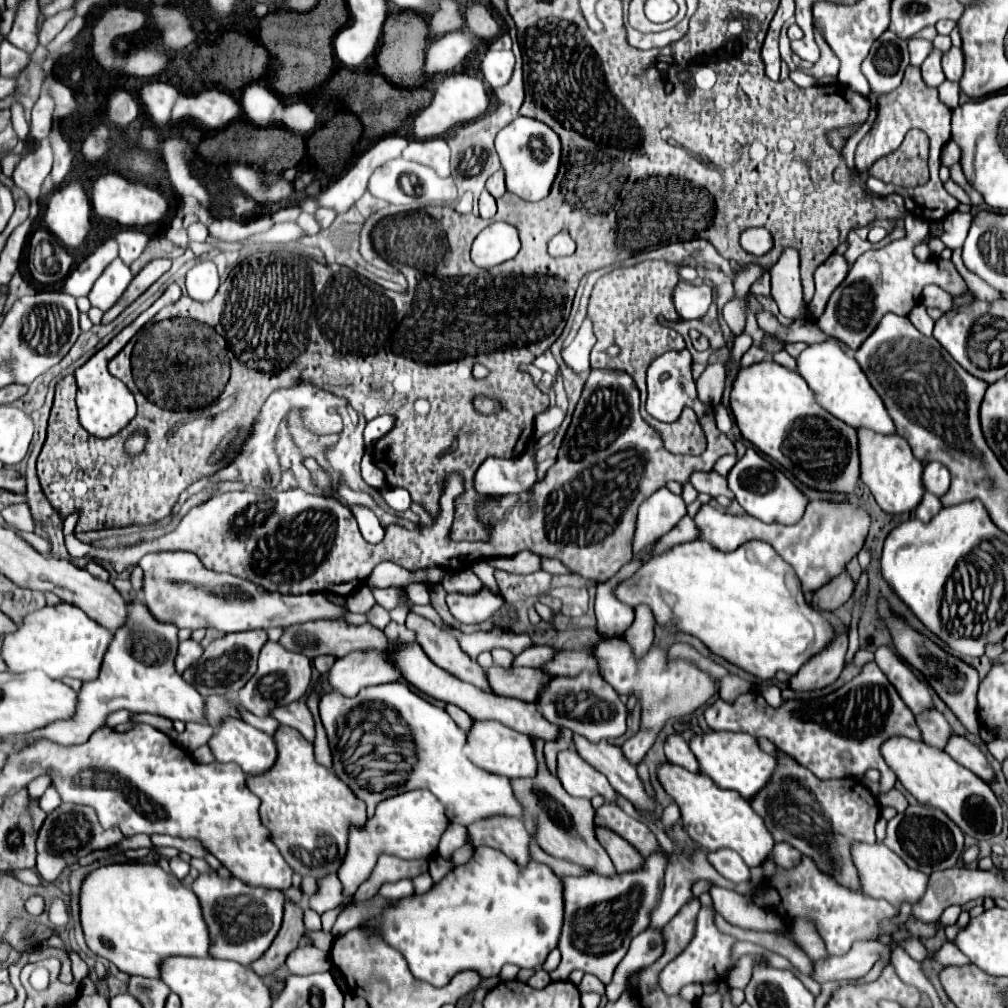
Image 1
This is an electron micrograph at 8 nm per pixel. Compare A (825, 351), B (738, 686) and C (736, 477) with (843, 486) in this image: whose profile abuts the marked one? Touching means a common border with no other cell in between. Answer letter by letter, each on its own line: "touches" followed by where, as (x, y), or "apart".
A: touches (821, 405)
B: apart
C: touches (755, 448)

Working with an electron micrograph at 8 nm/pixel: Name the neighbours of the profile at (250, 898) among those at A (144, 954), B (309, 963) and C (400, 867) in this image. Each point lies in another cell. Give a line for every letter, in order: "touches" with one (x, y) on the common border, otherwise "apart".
A: touches (204, 919)
B: apart
C: apart

